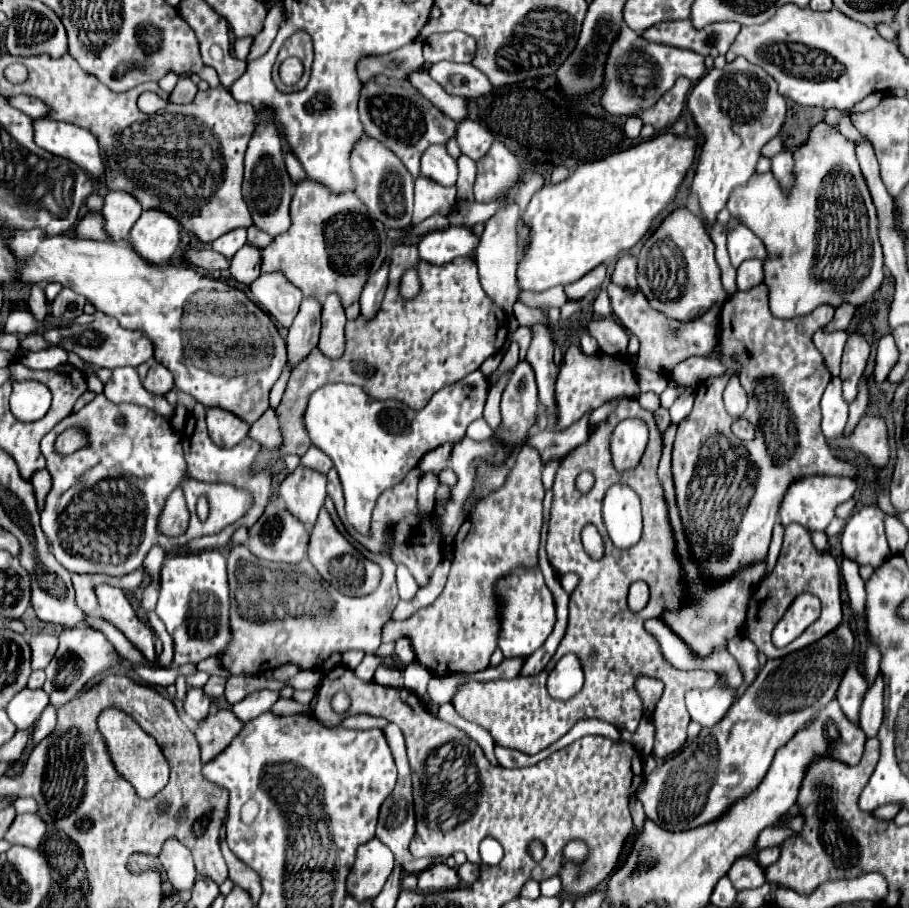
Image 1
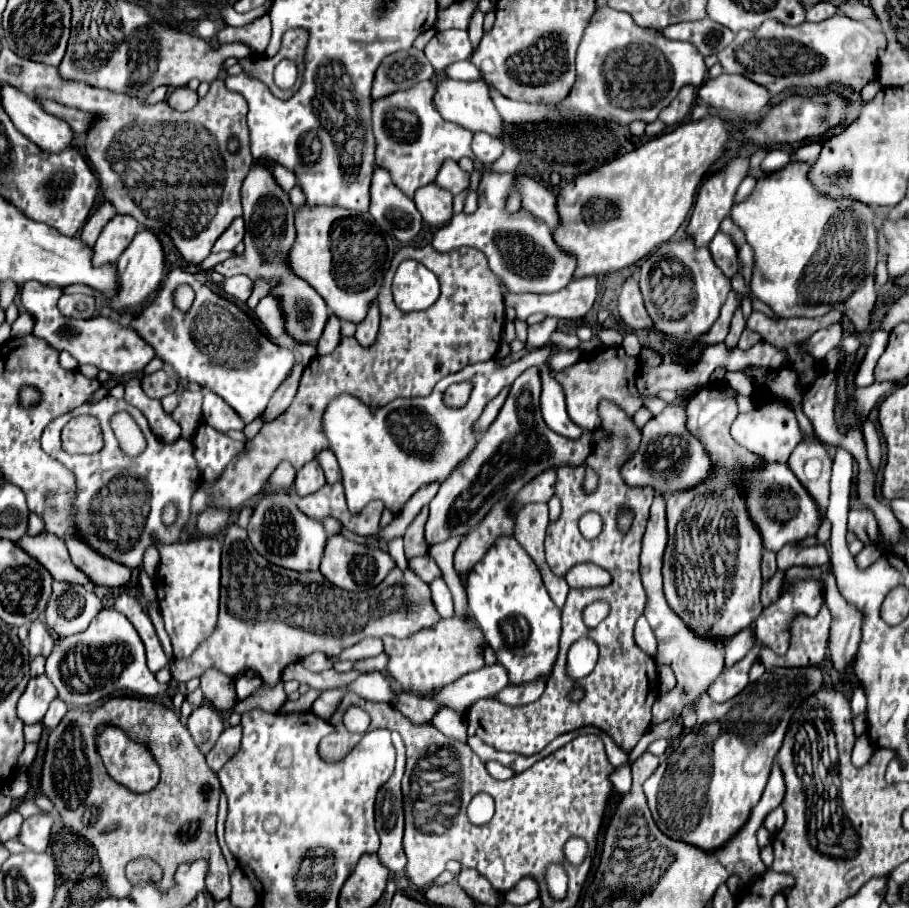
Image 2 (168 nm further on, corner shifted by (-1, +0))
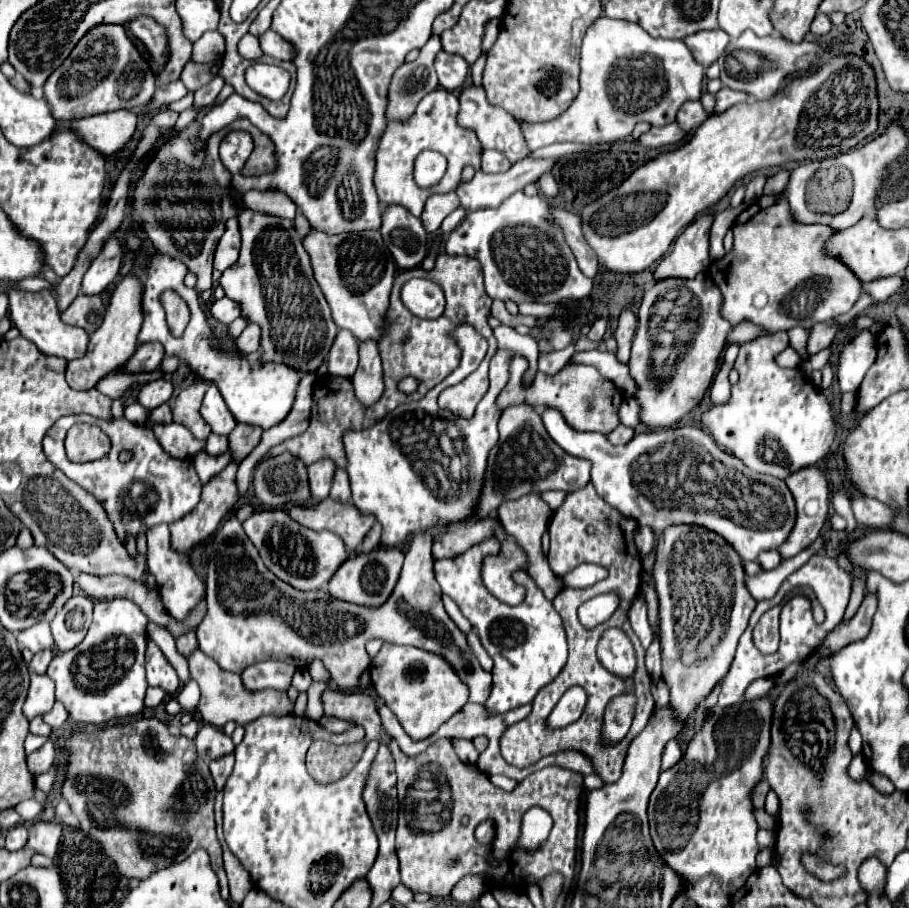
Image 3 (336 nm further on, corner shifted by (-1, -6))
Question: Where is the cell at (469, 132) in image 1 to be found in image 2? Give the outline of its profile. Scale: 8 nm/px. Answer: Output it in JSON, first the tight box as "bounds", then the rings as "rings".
{"bounds":[472,132,504,164],"rings":[[[474,132],[474,136],[472,136],[472,152],[482,164],[492,164],[502,156],[504,144],[502,144],[500,138],[494,138],[494,136],[484,134],[484,132]]]}

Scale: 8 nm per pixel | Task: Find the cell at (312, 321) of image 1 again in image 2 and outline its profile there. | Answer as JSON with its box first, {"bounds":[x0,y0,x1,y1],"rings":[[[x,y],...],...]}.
{"bounds":[264,362,304,422],"rings":[[[296,362],[294,368],[290,370],[288,378],[286,378],[286,380],[282,382],[282,386],[274,392],[270,404],[268,404],[266,412],[264,412],[266,422],[272,420],[272,418],[276,418],[276,414],[280,414],[284,408],[290,406],[290,402],[292,402],[292,398],[294,398],[294,394],[296,394],[296,388],[298,388],[298,382],[300,382],[302,370],[304,370],[304,364],[302,364],[302,362]]]}

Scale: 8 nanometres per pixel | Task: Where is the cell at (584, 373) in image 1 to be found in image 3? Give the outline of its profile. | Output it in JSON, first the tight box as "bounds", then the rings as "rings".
{"bounds":[498,356,620,434],"rings":[[[516,356],[512,360],[512,378],[508,380],[508,384],[498,400],[500,408],[508,408],[512,404],[528,404],[534,410],[556,408],[556,410],[560,410],[566,424],[578,432],[608,434],[620,424],[620,420],[616,416],[618,408],[612,402],[612,396],[614,396],[614,392],[618,392],[618,388],[610,380],[600,376],[600,372],[596,372],[596,368],[586,366],[586,364],[568,364],[556,376],[544,376],[542,372],[536,372],[532,384],[524,386],[522,378],[524,378],[526,370],[528,370],[528,360],[524,356]]]}

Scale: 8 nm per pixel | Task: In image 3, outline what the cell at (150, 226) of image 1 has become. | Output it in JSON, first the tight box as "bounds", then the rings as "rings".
{"bounds":[66,274,142,392],"rings":[[[132,274],[122,278],[122,282],[114,288],[110,304],[108,304],[106,318],[104,318],[102,326],[96,332],[90,334],[90,342],[88,342],[86,354],[82,358],[76,358],[76,360],[68,362],[66,380],[68,380],[70,388],[82,390],[82,392],[92,390],[92,388],[96,388],[96,384],[104,376],[116,374],[132,358],[132,352],[136,352],[136,336],[140,332],[140,326],[142,326],[140,288],[142,288],[142,280],[132,276]]]}

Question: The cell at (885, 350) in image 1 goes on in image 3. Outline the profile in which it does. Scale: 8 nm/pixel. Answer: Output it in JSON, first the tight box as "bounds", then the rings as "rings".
{"bounds":[836,330,876,392],"rings":[[[862,330],[848,346],[842,348],[836,366],[836,380],[842,392],[856,392],[860,380],[876,360],[876,340],[870,330]]]}

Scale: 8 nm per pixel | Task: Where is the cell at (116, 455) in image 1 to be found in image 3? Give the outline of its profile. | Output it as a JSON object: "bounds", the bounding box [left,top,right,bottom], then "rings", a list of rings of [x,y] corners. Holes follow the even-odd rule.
{"bounds":[44,414,202,540],"rings":[[[88,414],[64,416],[46,432],[44,454],[70,480],[80,484],[84,490],[88,490],[92,496],[96,496],[96,500],[100,500],[104,504],[104,510],[108,512],[108,518],[112,520],[112,524],[122,540],[126,540],[126,532],[132,532],[136,536],[138,532],[148,530],[156,524],[176,522],[176,520],[184,518],[188,512],[192,512],[196,508],[196,504],[200,502],[202,482],[194,470],[192,460],[176,460],[176,458],[168,456],[164,452],[164,448],[160,448],[160,442],[156,440],[152,430],[148,430],[146,426],[132,424],[126,418],[96,420],[94,416],[88,416]],[[78,422],[94,424],[104,434],[108,434],[112,448],[104,458],[86,462],[86,464],[76,464],[66,458],[64,438],[66,438],[66,432]],[[120,450],[128,450],[132,454],[132,458],[128,462],[120,462],[118,460]]]}

